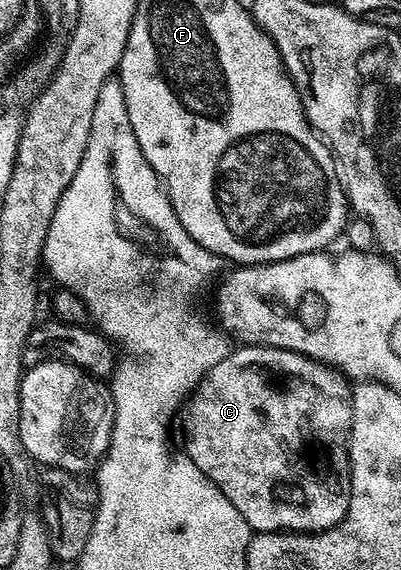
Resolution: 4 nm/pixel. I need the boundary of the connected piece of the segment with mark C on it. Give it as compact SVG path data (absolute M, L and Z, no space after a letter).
M240 346L237 352L236 349L229 351L228 356L222 358L222 362L218 362L218 366L214 366L204 375L200 385L197 386L187 403L183 405L183 451L188 453L188 457L192 459L194 466L198 466L198 470L202 470L202 474L206 474L210 478L210 482L214 482L214 486L218 486L218 490L222 490L222 494L226 494L226 498L230 498L230 506L234 506L234 510L238 510L238 514L242 514L242 518L246 518L248 527L252 529L253 533L324 532L327 528L332 528L335 524L341 524L344 521L344 516L348 512L348 489L344 486L341 486L341 488L319 488L316 485L315 474L310 469L304 468L304 459L315 448L325 448L332 455L333 474L344 477L349 475L350 469L346 445L348 443L348 431L352 429L352 389L353 385L343 371L330 363L324 363L314 357L303 356L294 350L266 348L263 346Z

